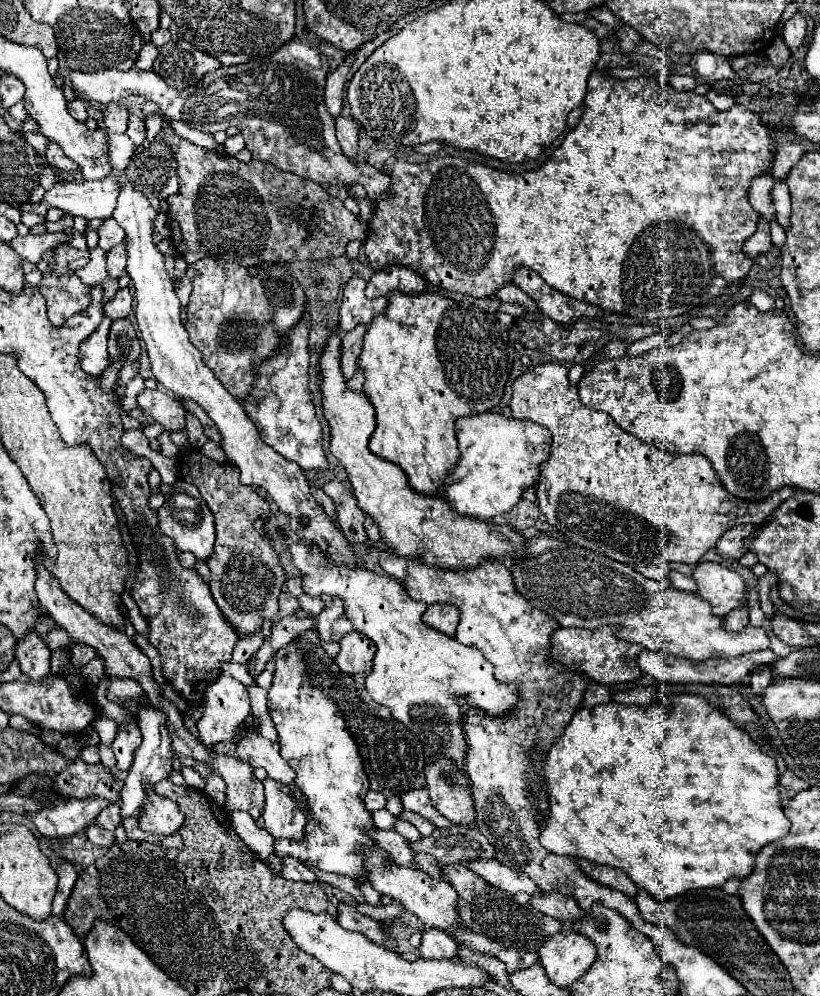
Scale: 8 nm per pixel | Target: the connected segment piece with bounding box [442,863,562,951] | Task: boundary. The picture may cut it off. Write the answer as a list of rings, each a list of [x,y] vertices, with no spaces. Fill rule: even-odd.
[[[452,863],[442,867],[446,881],[458,891],[458,911],[464,925],[474,933],[484,933],[490,941],[500,943],[506,949],[518,951],[538,951],[550,937],[562,931],[562,921],[540,913],[532,905],[520,905],[514,897],[502,889],[492,887],[484,879],[480,879],[474,871],[470,871],[462,863]]]

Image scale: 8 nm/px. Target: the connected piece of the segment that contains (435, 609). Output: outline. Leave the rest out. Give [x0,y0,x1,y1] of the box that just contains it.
[422,603,460,637]

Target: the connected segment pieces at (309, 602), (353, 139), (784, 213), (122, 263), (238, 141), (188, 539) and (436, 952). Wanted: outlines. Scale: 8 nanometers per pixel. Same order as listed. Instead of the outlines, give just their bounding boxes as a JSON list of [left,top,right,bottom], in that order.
[[298,595,324,615],[336,117,358,163],[772,181,790,229],[108,241,126,275],[224,133,244,155],[156,479,216,561],[420,929,458,959]]

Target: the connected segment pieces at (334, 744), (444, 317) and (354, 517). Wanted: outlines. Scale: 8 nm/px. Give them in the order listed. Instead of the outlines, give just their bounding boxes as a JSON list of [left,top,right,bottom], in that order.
[[268,645,382,881],[358,291,516,495],[322,481,366,543]]

